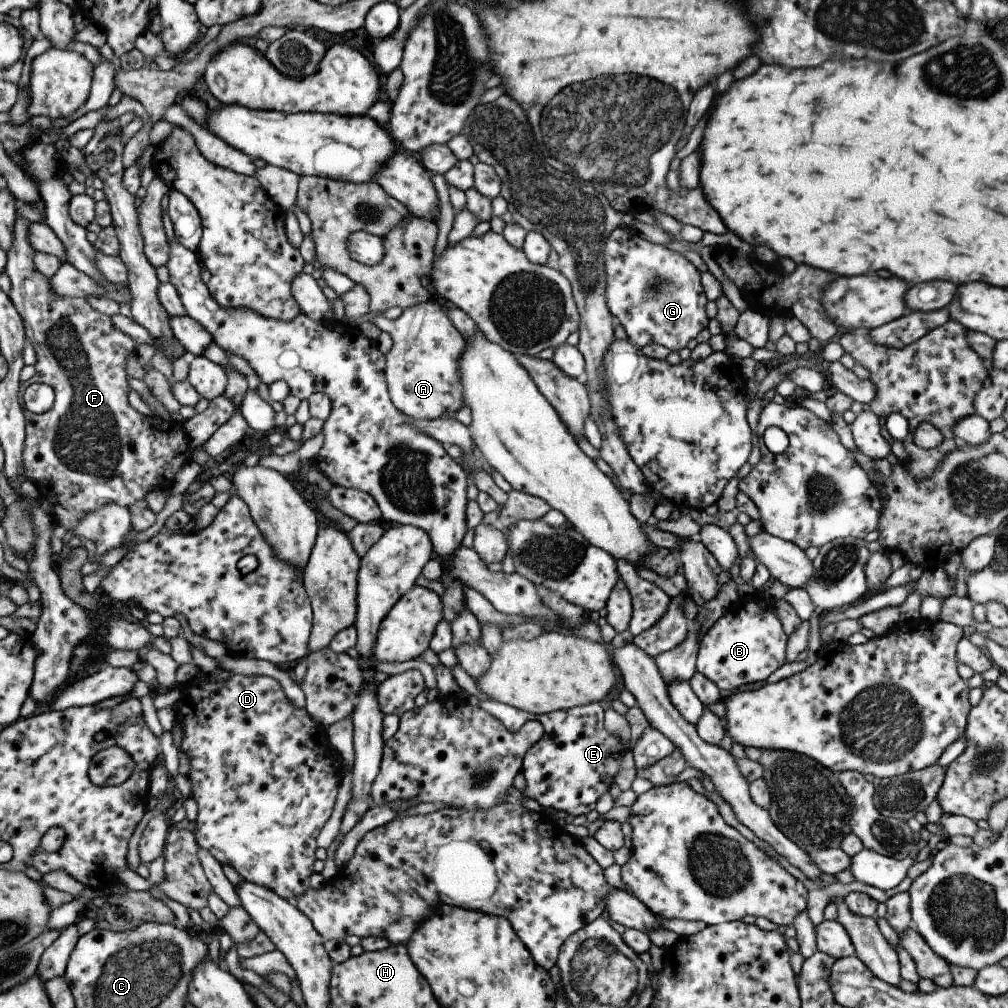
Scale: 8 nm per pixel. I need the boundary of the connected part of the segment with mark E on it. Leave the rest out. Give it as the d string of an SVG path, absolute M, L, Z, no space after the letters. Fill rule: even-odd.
M490 698L480 700L479 707L511 732L516 732L520 722L525 720L536 720L542 724L543 736L530 746L521 772L526 779L524 797L540 803L544 811L564 811L574 817L587 816L595 810L597 800L610 791L627 749L604 728L605 711L598 702L538 715Z

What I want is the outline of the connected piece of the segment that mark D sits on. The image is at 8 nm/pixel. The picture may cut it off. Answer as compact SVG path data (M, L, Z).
M201 670L193 680L185 684L178 684L181 704L178 704L177 717L182 728L182 740L178 749L188 756L190 770L187 774L191 783L191 798L198 805L198 815L194 829L197 845L208 850L216 861L228 864L236 873L247 882L262 886L278 894L280 898L293 902L310 888L310 876L314 873L312 868L316 862L315 852L317 849L316 838L322 830L322 826L328 822L328 818L334 811L337 802L340 784L342 784L341 767L344 762L338 758L338 751L327 740L327 728L308 714L305 708L294 706L284 693L282 686L274 678L266 676L245 676L240 673L231 674L230 678L219 679L209 676Z

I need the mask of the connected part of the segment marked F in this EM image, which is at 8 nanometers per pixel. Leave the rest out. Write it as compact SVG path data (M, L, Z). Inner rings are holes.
M16 213L16 224L14 224L14 230L12 230L12 248L6 252L7 256L7 262L6 262L6 267L5 267L5 274L10 278L10 290L8 290L8 296L10 298L10 301L14 304L14 307L16 308L16 311L18 314L20 314L20 317L22 318L22 321L24 322L24 328L25 328L25 337L27 338L27 341L33 346L33 350L35 351L35 354L37 356L37 362L34 364L34 370L36 370L36 374L32 376L28 381L21 382L20 384L20 389L18 390L18 400L20 404L23 406L23 414L25 417L25 444L23 447L23 452L22 452L22 474L24 474L24 478L27 480L38 480L40 478L40 482L46 482L48 480L48 486L50 486L50 494L52 494L52 499L50 500L51 504L53 505L53 513L52 517L54 518L54 522L57 524L57 526L60 528L60 531L63 530L74 530L76 528L76 524L78 524L78 520L82 520L84 518L84 514L92 514L92 512L98 510L100 506L108 505L108 504L118 504L119 506L130 508L136 504L136 502L140 502L140 500L144 500L146 495L152 491L155 488L162 488L166 489L168 486L171 485L171 481L174 480L174 478L177 476L177 474L182 470L182 468L185 466L187 462L191 460L191 454L192 450L190 447L190 444L188 444L188 439L187 435L183 431L183 426L182 423L176 422L175 420L170 420L166 421L161 417L156 417L156 416L144 416L143 414L140 414L137 410L134 410L132 406L130 406L129 401L128 401L128 392L130 392L130 384L128 384L128 379L129 375L126 372L126 360L130 358L130 356L133 356L136 354L136 344L134 343L134 340L130 336L126 336L122 330L116 330L116 326L114 326L113 318L110 316L107 316L106 314L102 314L101 312L98 312L98 310L94 309L90 303L85 299L85 298L62 298L62 296L56 296L54 292L52 292L52 282L44 274L41 274L37 269L36 266L34 265L34 254L36 254L36 250L32 248L32 244L30 244L30 240L28 240L28 236L30 236L30 220L26 220L26 218L22 218L22 216L18 216ZM33 383L40 383L40 384L46 384L47 386L50 386L52 390L54 390L55 394L55 400L54 403L52 404L51 409L49 409L47 412L44 412L42 415L38 415L35 413L30 413L23 404L23 394L26 391L26 388L30 386L30 384Z

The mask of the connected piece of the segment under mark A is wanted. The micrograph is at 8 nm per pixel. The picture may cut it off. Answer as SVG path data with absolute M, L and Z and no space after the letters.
M435 296L424 304L418 304L403 310L394 318L378 316L373 322L386 332L394 341L392 350L386 354L386 368L384 375L388 386L388 393L392 403L400 412L414 420L435 420L440 418L455 418L456 412L464 407L462 402L462 386L460 386L460 372L458 372L458 360L464 352L464 338L450 322L446 314L445 306L438 306Z

